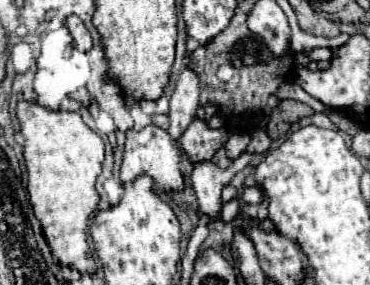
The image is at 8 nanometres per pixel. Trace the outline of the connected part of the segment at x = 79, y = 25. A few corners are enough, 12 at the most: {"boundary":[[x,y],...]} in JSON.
{"boundary":[[69,16],[69,28],[77,50],[93,46],[91,34],[79,16]]}

